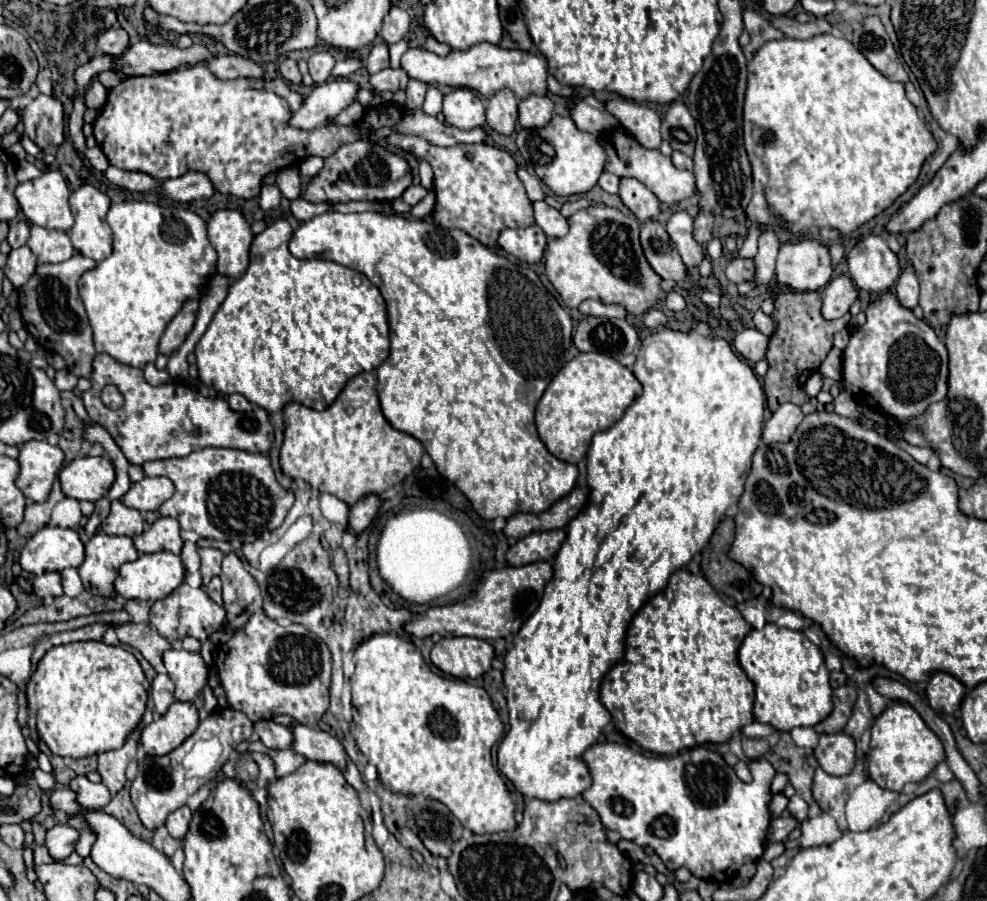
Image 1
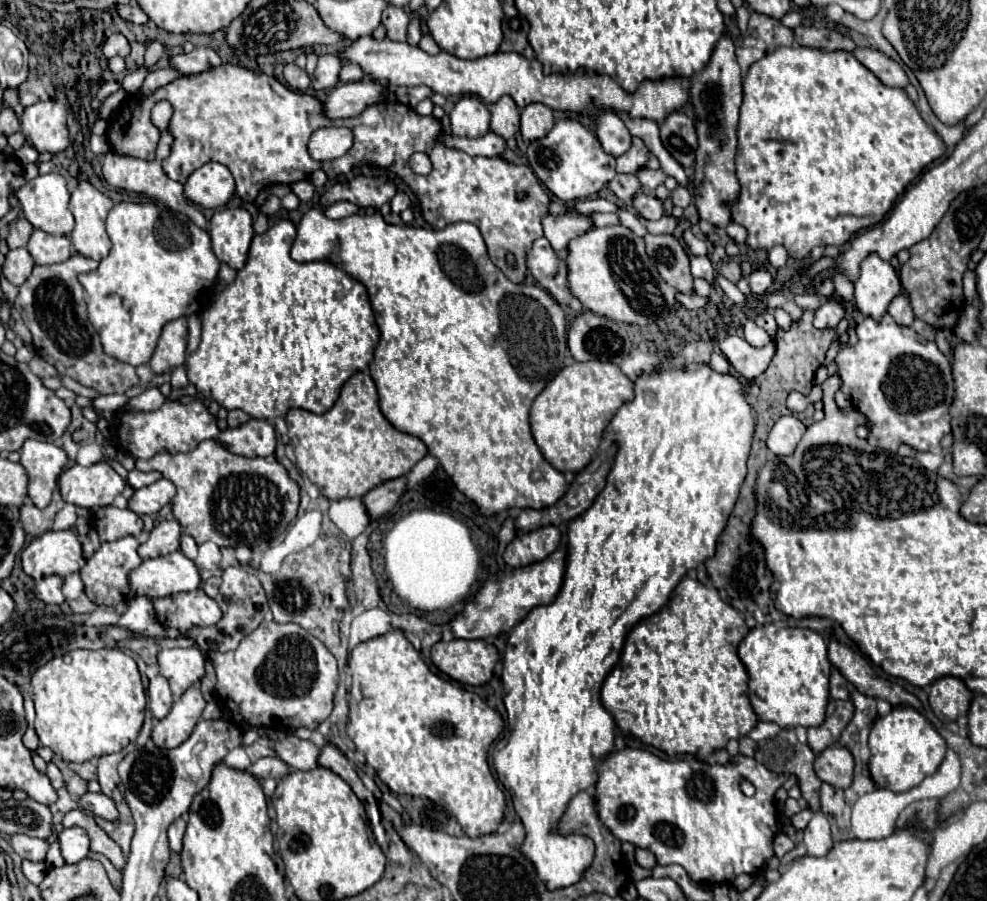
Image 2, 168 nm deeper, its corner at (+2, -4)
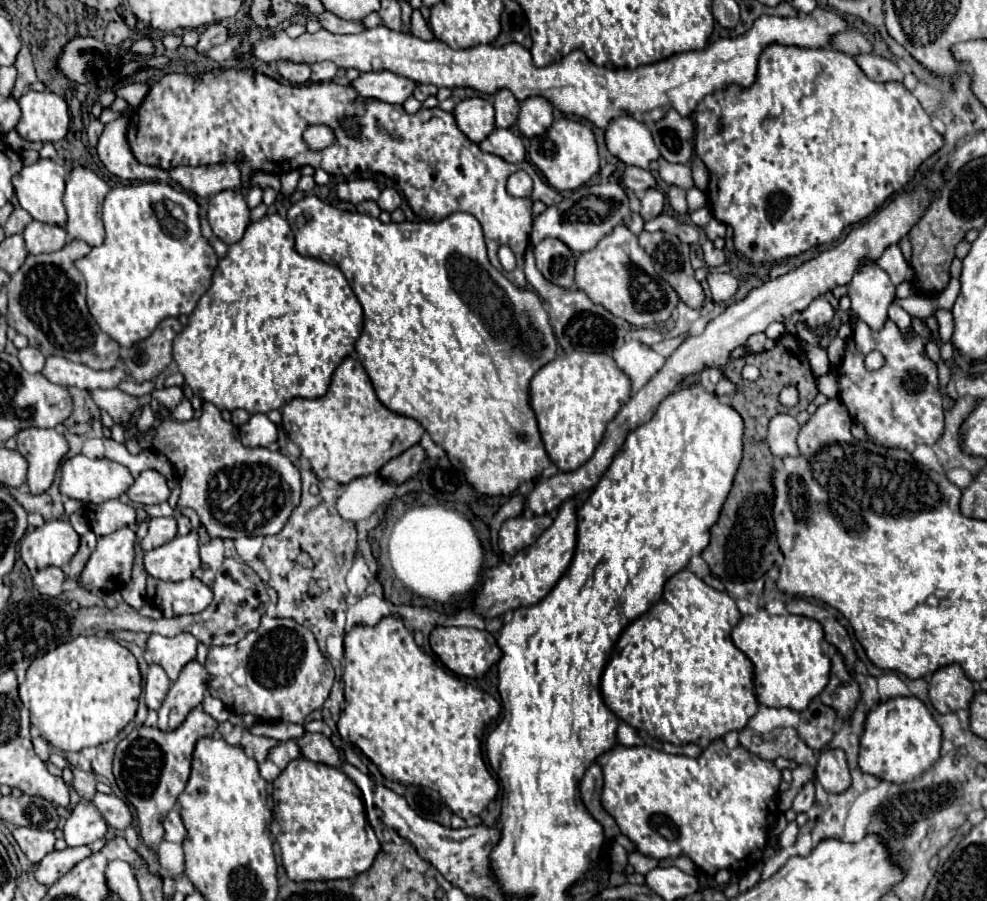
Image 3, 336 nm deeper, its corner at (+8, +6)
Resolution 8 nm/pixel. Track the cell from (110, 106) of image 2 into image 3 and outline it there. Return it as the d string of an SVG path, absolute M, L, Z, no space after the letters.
M125 83L117 91L116 95L125 99L132 109L137 109L138 106L146 97L150 87L145 83Z

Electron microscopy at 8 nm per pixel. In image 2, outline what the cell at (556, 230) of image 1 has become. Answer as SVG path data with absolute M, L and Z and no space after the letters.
M572 213L562 217L548 215L544 217L542 225L544 225L544 237L550 241L552 249L556 251L566 249L570 239L576 239L578 235L584 235L594 227L592 215L582 215L582 213Z

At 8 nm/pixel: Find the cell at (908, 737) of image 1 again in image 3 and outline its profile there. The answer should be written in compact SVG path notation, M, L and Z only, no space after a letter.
M896 697L876 705L868 713L860 739L860 767L890 783L906 783L920 777L940 759L942 729L918 697Z

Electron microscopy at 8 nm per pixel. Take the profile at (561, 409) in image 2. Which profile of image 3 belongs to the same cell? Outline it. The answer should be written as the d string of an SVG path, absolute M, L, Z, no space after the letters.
M570 353L544 365L530 383L530 405L548 457L560 471L578 469L592 457L608 421L630 399L630 381L606 353Z

